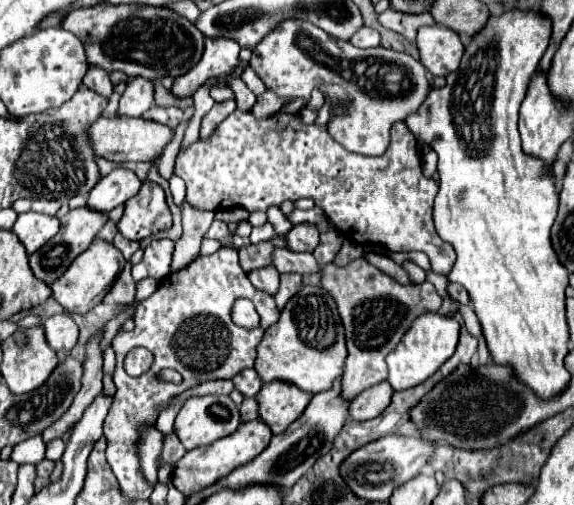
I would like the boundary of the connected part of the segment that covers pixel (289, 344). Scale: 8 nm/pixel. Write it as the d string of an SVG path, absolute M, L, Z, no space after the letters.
M307 284L287 302L287 306L281 310L279 322L273 324L263 336L261 344L257 346L255 370L261 382L291 382L305 392L317 394L329 390L343 374L345 358L345 330L335 300L321 286Z

